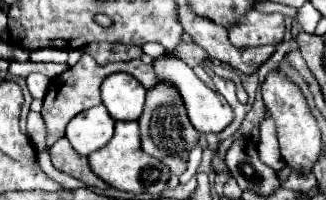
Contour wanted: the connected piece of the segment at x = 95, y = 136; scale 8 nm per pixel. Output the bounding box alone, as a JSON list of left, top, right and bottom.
[65,104,115,156]

